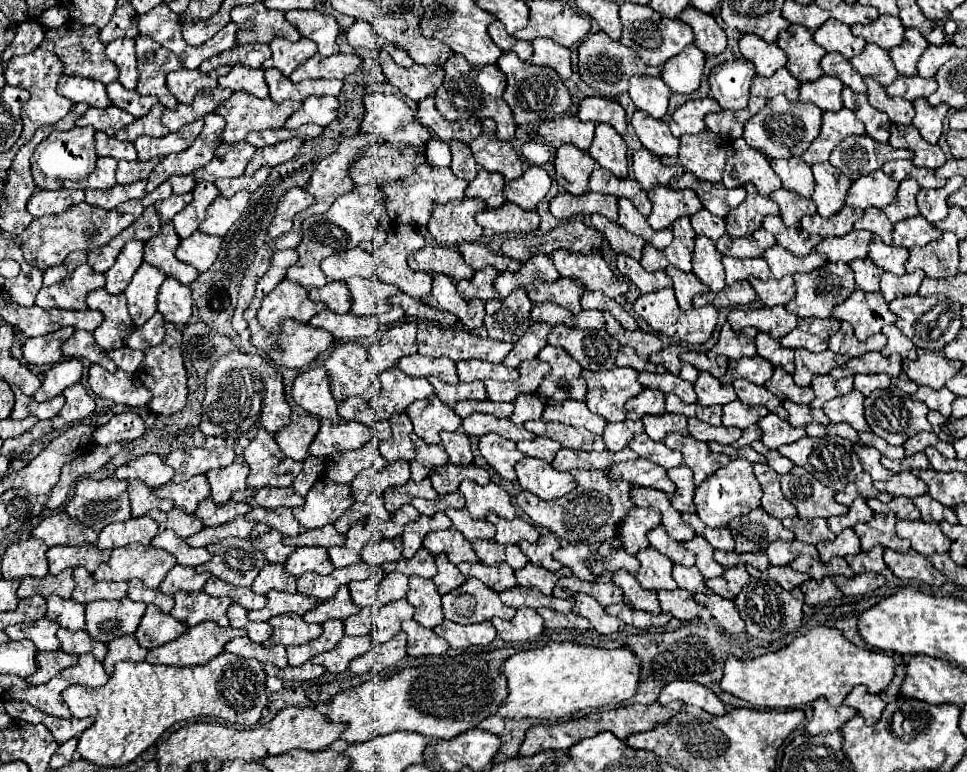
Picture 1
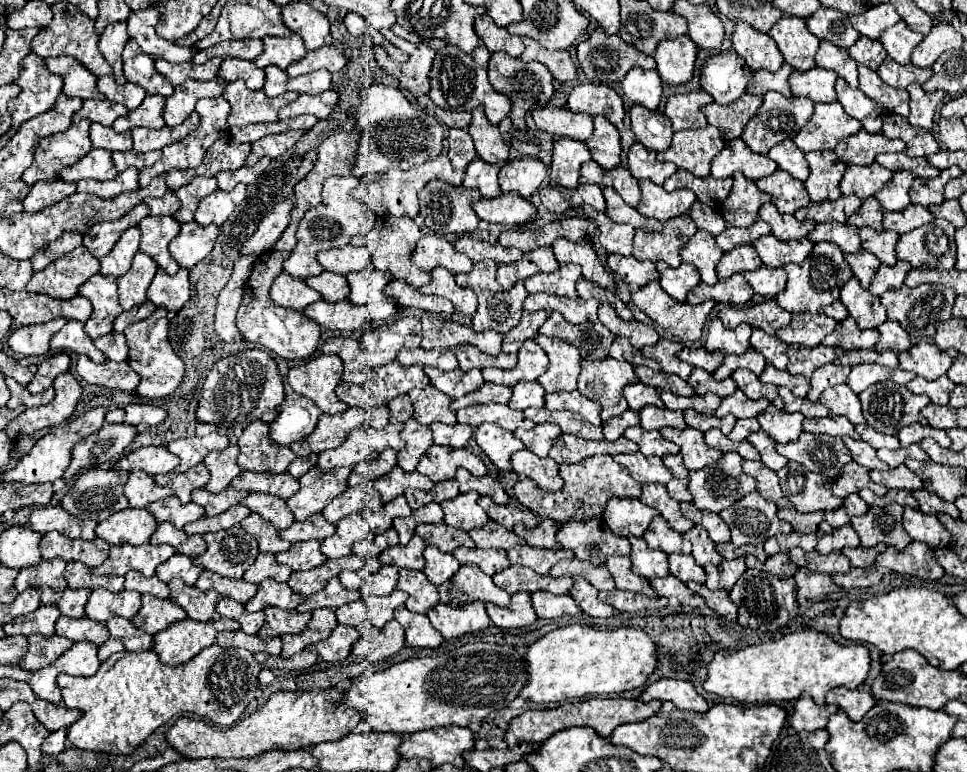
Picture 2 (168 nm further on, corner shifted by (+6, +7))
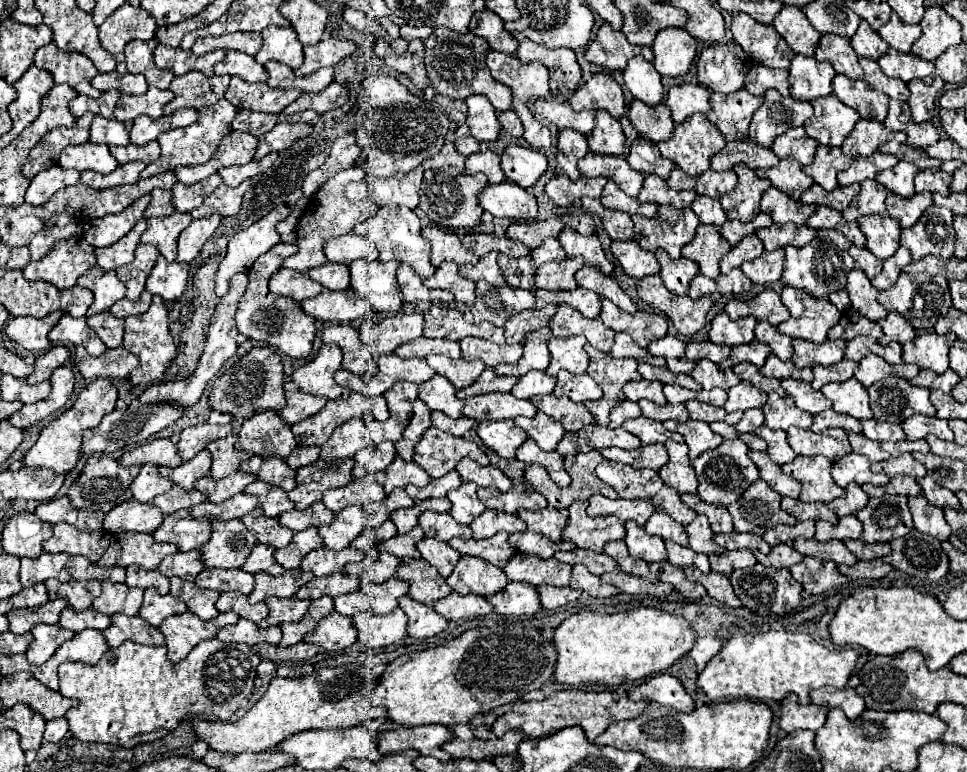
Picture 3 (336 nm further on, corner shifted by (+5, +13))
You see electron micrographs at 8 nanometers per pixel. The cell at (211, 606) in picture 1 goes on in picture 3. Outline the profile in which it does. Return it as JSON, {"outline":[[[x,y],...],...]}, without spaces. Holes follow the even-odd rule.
{"outline":[[[170,578],[170,594],[180,598],[188,606],[190,612],[194,612],[196,616],[200,616],[204,620],[212,620],[218,616],[218,610],[214,604],[216,604],[220,592],[216,592],[216,590],[202,590],[194,582]]]}

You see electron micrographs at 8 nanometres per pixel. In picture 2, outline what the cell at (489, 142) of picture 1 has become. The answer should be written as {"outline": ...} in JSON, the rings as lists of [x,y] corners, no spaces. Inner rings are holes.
{"outline":[[[483,108],[473,110],[473,122],[469,126],[469,136],[475,142],[477,154],[491,164],[501,164],[509,156],[509,148],[503,142],[503,136],[499,132],[499,126],[491,124],[483,112]]]}

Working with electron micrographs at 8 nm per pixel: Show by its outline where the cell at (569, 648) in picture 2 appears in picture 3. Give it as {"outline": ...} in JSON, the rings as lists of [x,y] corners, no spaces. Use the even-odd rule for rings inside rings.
{"outline":[[[636,608],[630,612],[620,614],[596,614],[596,612],[578,612],[570,618],[566,618],[552,636],[552,644],[556,648],[558,660],[554,666],[552,680],[564,686],[586,686],[586,684],[606,684],[608,688],[614,688],[622,682],[634,682],[644,680],[650,674],[660,674],[668,666],[672,666],[676,660],[680,660],[686,652],[692,650],[696,642],[696,634],[690,628],[690,624],[674,614],[656,610],[656,608]]]}

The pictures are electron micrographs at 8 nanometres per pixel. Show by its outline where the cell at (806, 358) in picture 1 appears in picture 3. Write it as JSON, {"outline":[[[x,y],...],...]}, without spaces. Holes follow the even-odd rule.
{"outline":[[[794,338],[794,356],[792,362],[796,368],[814,368],[814,366],[832,366],[844,358],[846,342],[838,340],[824,340],[820,344],[808,342],[804,338]]]}

